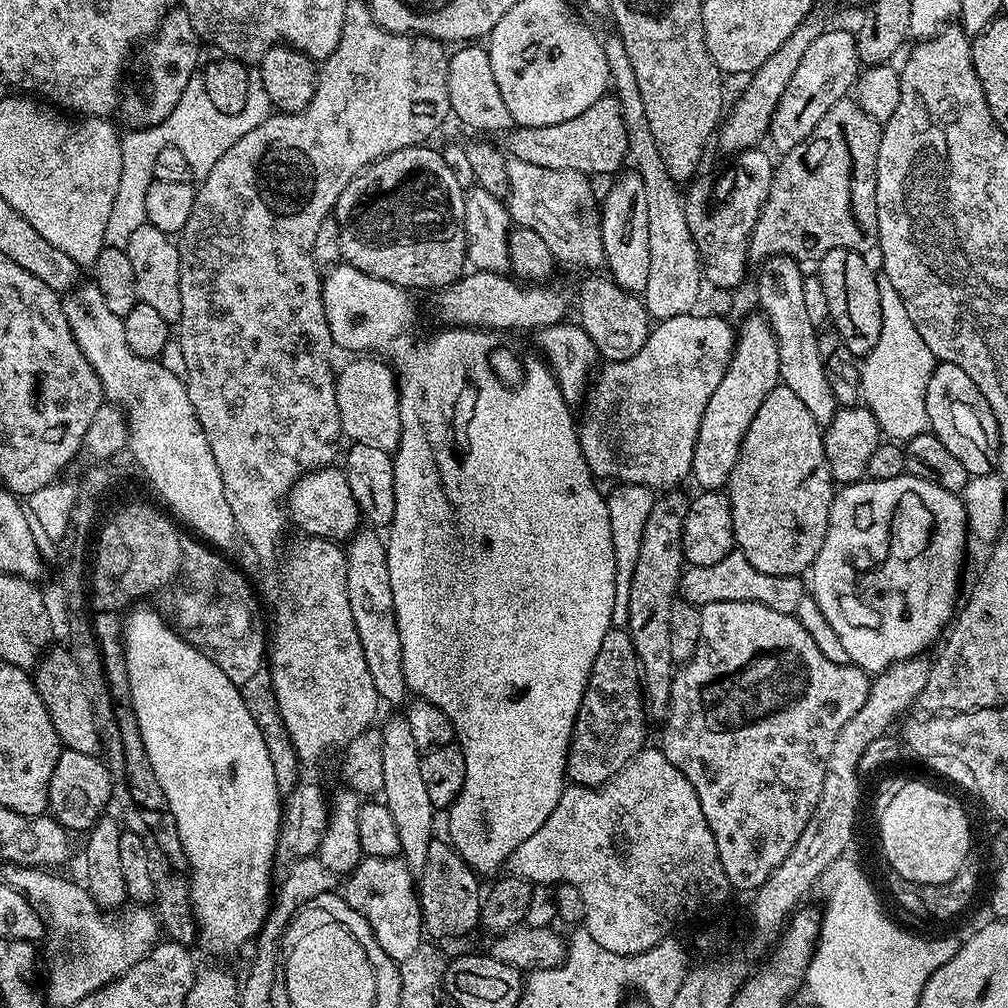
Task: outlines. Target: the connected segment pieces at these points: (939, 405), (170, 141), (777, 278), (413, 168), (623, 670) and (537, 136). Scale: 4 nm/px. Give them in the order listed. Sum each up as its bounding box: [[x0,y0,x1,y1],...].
[[926,363,1000,476],[150,67,269,177],[756,256,838,426],[334,147,466,290],[566,628,649,788],[506,94,628,177]]

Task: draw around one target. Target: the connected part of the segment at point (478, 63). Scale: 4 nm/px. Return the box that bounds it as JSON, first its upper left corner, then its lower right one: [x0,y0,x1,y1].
[447,42,513,134]

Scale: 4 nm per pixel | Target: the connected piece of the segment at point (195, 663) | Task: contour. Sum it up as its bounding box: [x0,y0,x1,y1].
[122,607,282,956]

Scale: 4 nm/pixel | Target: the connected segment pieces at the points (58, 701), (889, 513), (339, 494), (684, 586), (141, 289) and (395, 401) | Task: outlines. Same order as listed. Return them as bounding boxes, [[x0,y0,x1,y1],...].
[[36,647,101,756],[810,474,969,674],[286,466,362,542],[678,550,806,614],[126,222,182,326],[335,358,400,453]]

